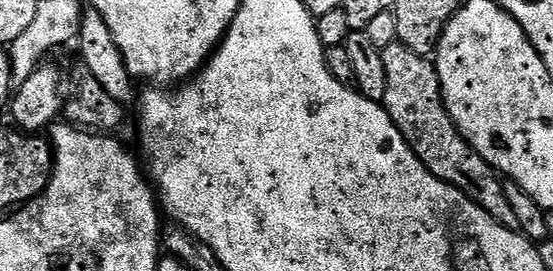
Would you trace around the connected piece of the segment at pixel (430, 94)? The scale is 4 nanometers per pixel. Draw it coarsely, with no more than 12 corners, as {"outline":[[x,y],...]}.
{"outline":[[380,50],[384,101],[416,156],[504,228],[506,182],[464,140],[437,65]]}

